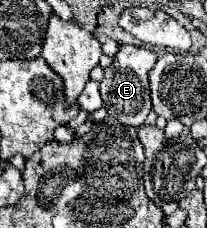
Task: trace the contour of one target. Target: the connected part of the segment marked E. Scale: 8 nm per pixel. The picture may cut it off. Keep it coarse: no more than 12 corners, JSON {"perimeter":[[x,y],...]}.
{"perimeter":[[121,46],[101,82],[111,118],[139,128],[151,112],[157,54]]}

